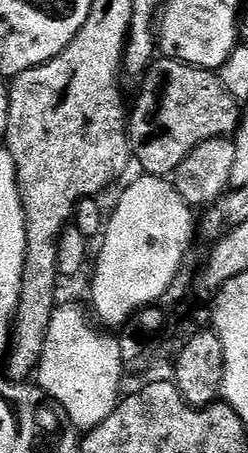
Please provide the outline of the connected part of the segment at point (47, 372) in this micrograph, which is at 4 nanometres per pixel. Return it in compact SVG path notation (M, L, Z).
M61 303L56 306L46 328L45 346L38 361L35 381L52 402L57 401L63 407L81 432L88 433L103 423L119 405L125 366L118 338L98 329L84 313L75 305Z

